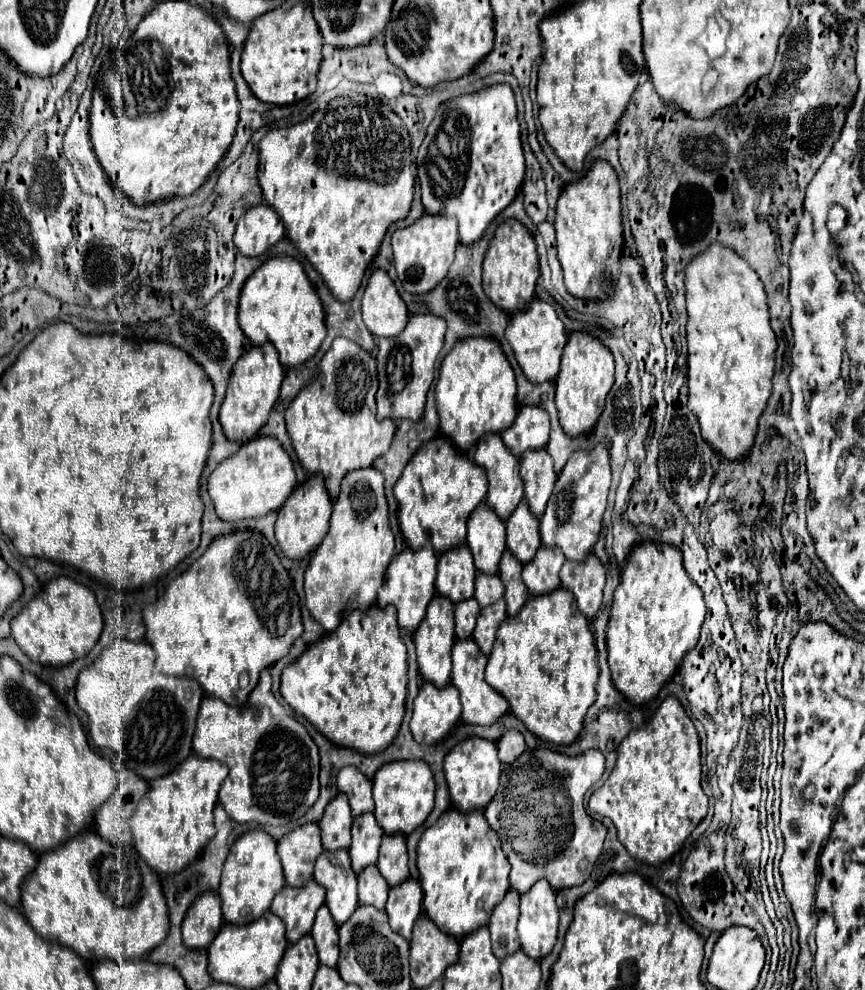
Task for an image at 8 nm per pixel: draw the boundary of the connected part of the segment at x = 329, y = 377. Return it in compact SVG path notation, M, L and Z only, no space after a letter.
M340 337L340 339L334 339L330 351L320 361L318 375L306 387L302 387L302 391L290 401L286 409L286 429L302 467L310 473L324 475L326 489L332 499L338 497L340 481L350 469L370 467L372 461L384 455L388 451L388 445L392 443L396 425L392 419L384 419L384 421L376 419L376 403L374 403L376 391L378 391L378 379L376 379L374 355L364 351L356 341Z

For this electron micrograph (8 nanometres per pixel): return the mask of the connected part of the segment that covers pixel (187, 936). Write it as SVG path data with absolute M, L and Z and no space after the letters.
M204 891L192 907L188 907L182 923L182 939L188 949L206 949L220 931L224 919L220 911L220 897L214 891Z

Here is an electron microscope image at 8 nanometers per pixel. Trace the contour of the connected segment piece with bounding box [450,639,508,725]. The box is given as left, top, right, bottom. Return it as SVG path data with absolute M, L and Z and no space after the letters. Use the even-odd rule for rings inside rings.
M456 639L452 647L450 681L460 691L460 701L464 707L462 719L472 725L492 725L498 717L502 717L508 711L508 701L484 681L484 669L486 669L486 655L476 647L476 641L474 639Z

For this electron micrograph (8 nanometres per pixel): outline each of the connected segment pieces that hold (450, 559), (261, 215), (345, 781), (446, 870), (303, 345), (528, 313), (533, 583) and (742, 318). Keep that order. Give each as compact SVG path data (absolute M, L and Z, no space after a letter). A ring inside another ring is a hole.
M466 545L454 547L452 551L444 551L438 557L436 591L452 603L470 599L474 595L474 577L476 567L472 561L472 553Z
M260 203L256 207L248 207L244 215L238 219L234 245L246 257L262 255L268 247L272 247L284 235L284 223L268 207L268 203Z
M344 767L338 773L338 789L342 793L346 793L346 797L350 799L354 817L372 811L372 807L374 807L372 781L366 775L362 775L360 771L356 771L356 767Z
M448 809L444 815L438 817L438 821L424 831L418 843L418 871L420 871L420 883L424 891L424 911L426 915L448 935L462 939L468 935L468 931L474 931L476 927L482 927L488 923L488 915L492 913L492 907L500 903L500 899L508 893L508 861L502 853L498 835L490 829L488 821L484 819L482 811L468 811L464 815L462 811Z
M288 255L264 261L246 279L240 293L238 321L252 345L262 345L266 341L272 343L284 367L298 367L312 359L326 337L324 309L320 307L320 299L302 265Z
M532 299L532 303L528 303L528 307L524 311L516 311L510 319L506 339L512 345L516 361L520 365L520 369L524 371L524 375L528 377L528 381L544 383L544 381L552 381L558 375L560 355L566 345L568 333L550 303L546 303L542 299Z
M540 547L540 551L536 551L534 559L524 563L524 571L522 571L522 579L524 585L528 587L530 595L542 595L546 591L552 591L556 587L560 587L560 569L564 565L566 557L562 555L560 547Z
M714 243L712 247L708 247L708 251L702 251L700 255L696 255L692 259L692 263L688 263L686 267L686 309L688 309L688 323L686 323L686 341L688 341L688 407L696 413L698 421L700 421L700 429L702 429L702 437L706 443L712 445L712 449L718 451L720 457L726 459L738 459L744 457L752 443L754 443L754 435L756 435L756 427L758 427L758 417L762 415L766 401L770 397L772 391L772 373L774 373L774 351L776 351L776 335L770 327L770 315L768 315L768 305L766 305L766 293L762 287L762 281L758 279L756 271L750 269L750 265L738 255L734 253L730 247L718 245Z

